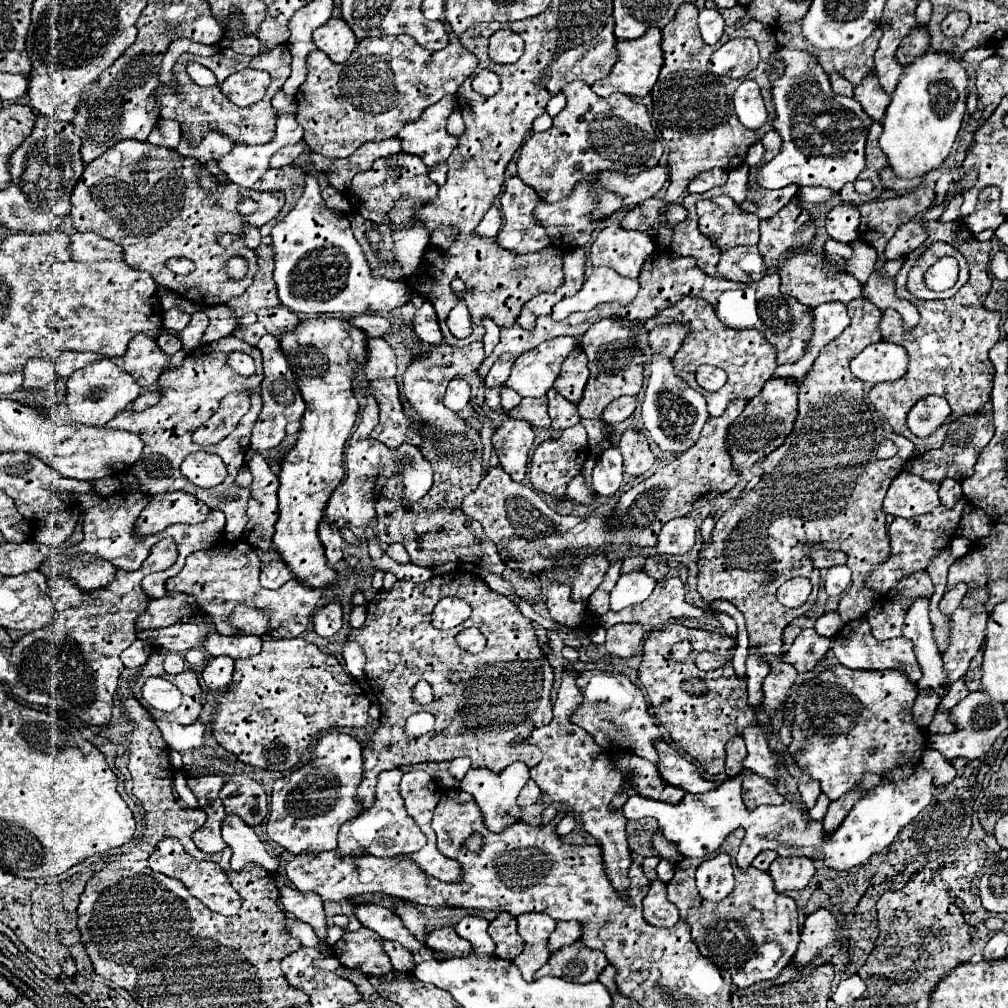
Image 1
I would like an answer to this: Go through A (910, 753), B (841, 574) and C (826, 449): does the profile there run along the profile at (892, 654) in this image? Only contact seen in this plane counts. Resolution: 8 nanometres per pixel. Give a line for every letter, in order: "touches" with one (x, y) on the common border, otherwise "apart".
A: touches (880, 669)
B: apart
C: touches (854, 619)

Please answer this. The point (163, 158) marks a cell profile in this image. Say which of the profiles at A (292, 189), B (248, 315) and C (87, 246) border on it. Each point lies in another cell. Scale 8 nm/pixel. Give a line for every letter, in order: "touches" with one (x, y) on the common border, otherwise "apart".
A: touches (271, 189)
B: touches (252, 280)
C: touches (105, 238)

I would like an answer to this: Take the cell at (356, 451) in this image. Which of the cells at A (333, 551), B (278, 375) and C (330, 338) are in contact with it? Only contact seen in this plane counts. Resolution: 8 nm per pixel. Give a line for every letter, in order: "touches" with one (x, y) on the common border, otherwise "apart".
A: touches (332, 523)
B: apart
C: touches (343, 475)

